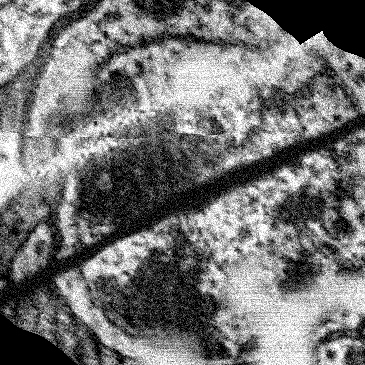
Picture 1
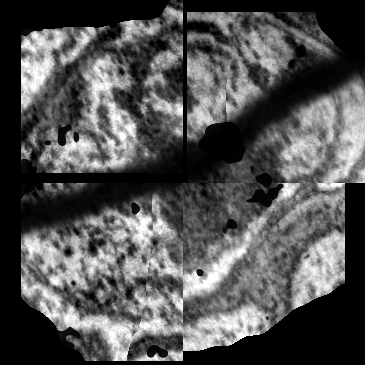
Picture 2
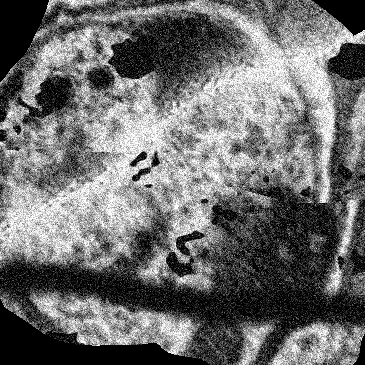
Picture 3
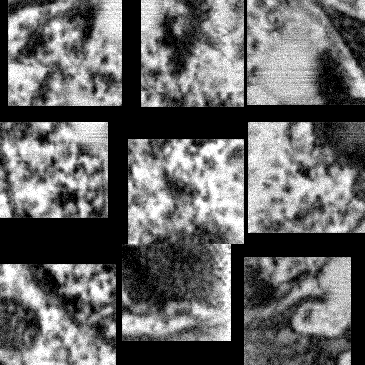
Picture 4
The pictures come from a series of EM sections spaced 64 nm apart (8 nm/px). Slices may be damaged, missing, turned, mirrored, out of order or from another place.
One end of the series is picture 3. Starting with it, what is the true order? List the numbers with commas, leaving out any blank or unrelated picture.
3, 1, 2, 4

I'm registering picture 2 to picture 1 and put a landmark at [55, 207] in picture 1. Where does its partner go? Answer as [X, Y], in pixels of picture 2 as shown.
[303, 192]

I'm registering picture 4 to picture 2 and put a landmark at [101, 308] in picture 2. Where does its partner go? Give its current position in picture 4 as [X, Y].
[55, 298]

